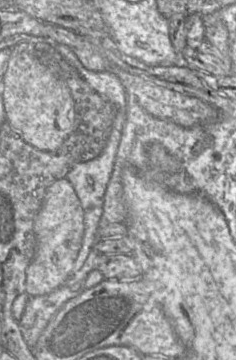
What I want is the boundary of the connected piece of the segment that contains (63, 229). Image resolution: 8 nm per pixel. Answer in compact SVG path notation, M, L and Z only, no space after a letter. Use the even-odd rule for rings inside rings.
M67 178L51 184L43 205L34 220L37 239L36 253L26 269L25 292L29 296L46 295L61 286L72 274L84 236L84 211Z

